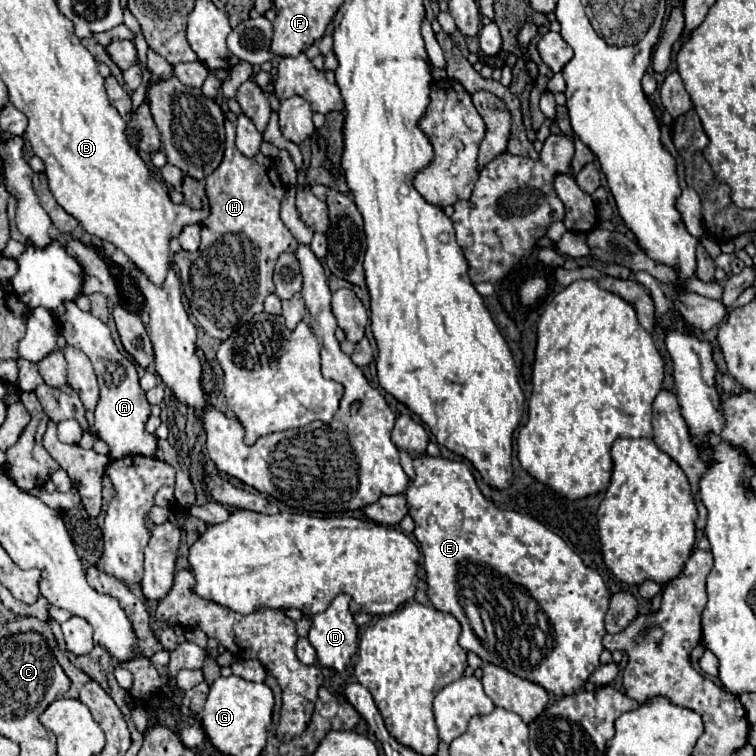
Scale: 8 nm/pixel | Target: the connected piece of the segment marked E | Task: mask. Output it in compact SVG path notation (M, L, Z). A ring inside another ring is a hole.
M412 452L410 458L412 458L412 464L414 464L416 478L414 478L414 482L408 486L406 498L408 498L408 506L410 506L410 516L412 516L414 522L416 522L414 536L416 536L416 540L420 542L422 554L424 554L424 568L426 568L426 582L428 582L428 590L426 590L426 592L428 592L428 598L430 598L430 602L432 602L432 606L434 606L436 610L452 614L452 616L462 624L460 646L462 646L464 650L468 650L468 652L478 654L484 662L502 666L502 668L506 668L508 672L512 672L512 674L516 674L516 676L520 676L520 678L524 678L524 680L530 680L530 682L542 686L546 692L552 692L552 694L556 694L556 696L566 696L566 694L572 694L574 690L582 688L582 686L588 682L588 678L592 676L592 672L600 666L600 660L598 660L598 658L600 658L600 652L604 650L604 646L602 646L602 638L604 638L604 634L606 634L606 630L604 630L604 616L606 616L606 610L608 610L610 592L608 592L608 588L606 588L602 576L600 576L596 570L584 566L582 558L580 558L558 534L554 534L552 530L548 530L548 528L542 526L540 522L532 520L530 516L524 516L524 514L514 512L514 510L504 510L504 508L496 506L492 500L488 500L488 498L480 492L480 488L478 488L474 476L472 476L472 472L470 472L470 468L468 468L462 460L448 460L448 458L444 458L444 456L430 456L428 452ZM466 602L474 602L476 606L486 608L488 614L490 614L490 618L494 620L496 642L500 642L500 644L496 644L494 650L486 648L486 646L482 644L482 640L474 634L474 630L470 628L470 622L468 622L466 612L464 612Z

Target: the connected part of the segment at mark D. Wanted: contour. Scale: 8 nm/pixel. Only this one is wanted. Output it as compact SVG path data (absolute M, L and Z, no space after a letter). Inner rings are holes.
M338 594L324 612L312 616L312 626L308 634L308 640L318 654L318 662L336 672L342 672L346 668L346 664L350 662L350 658L356 654L358 648L358 626L348 610L348 604L350 604L350 596Z

